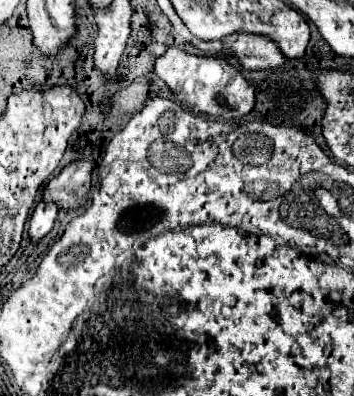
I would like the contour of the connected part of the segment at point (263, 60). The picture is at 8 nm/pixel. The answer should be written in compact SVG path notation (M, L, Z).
M231 33L217 41L195 39L195 47L211 55L231 53L245 69L277 69L285 61L279 45L271 37L257 33Z

